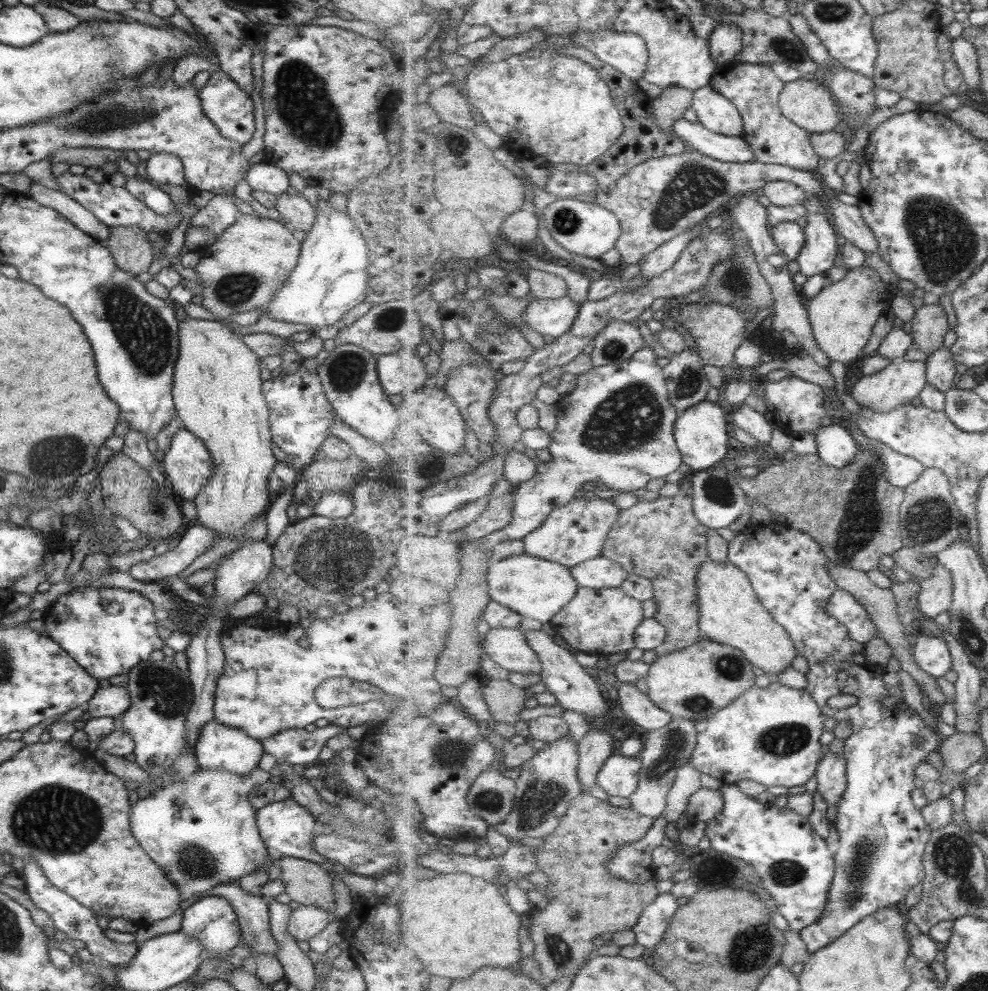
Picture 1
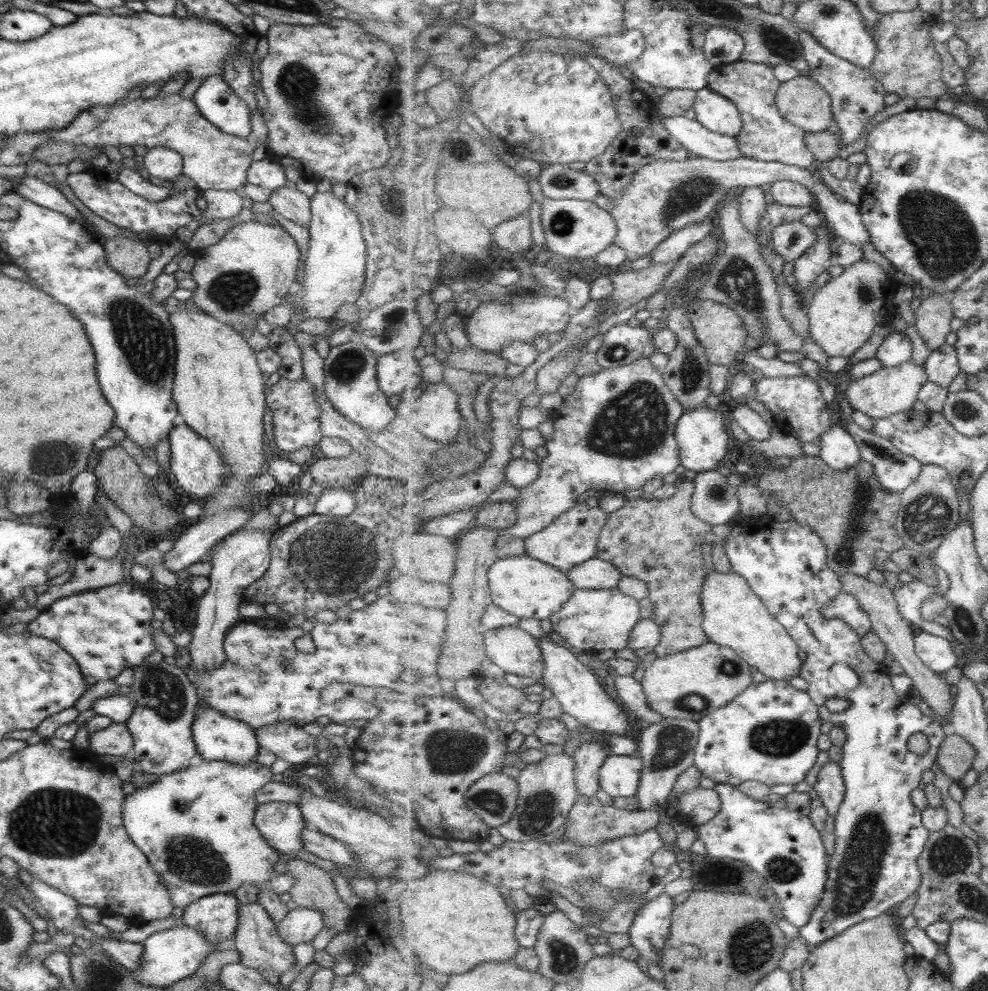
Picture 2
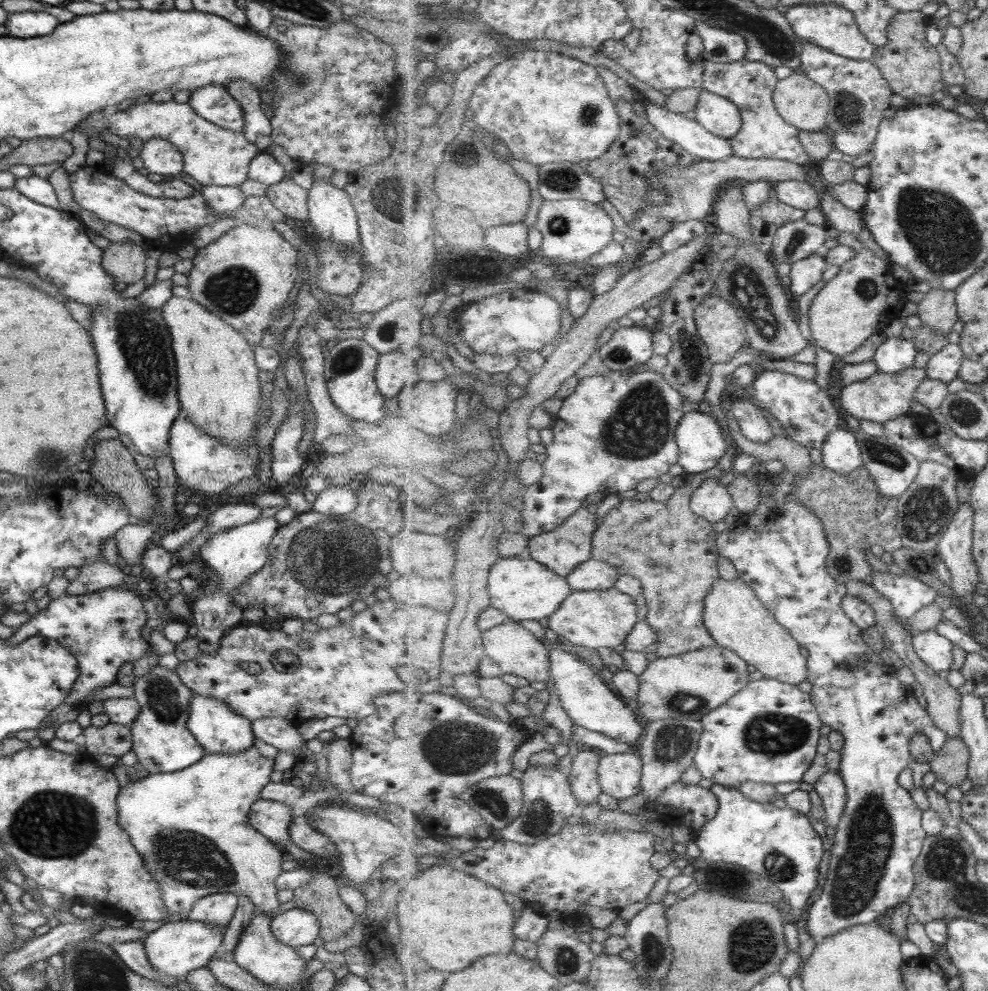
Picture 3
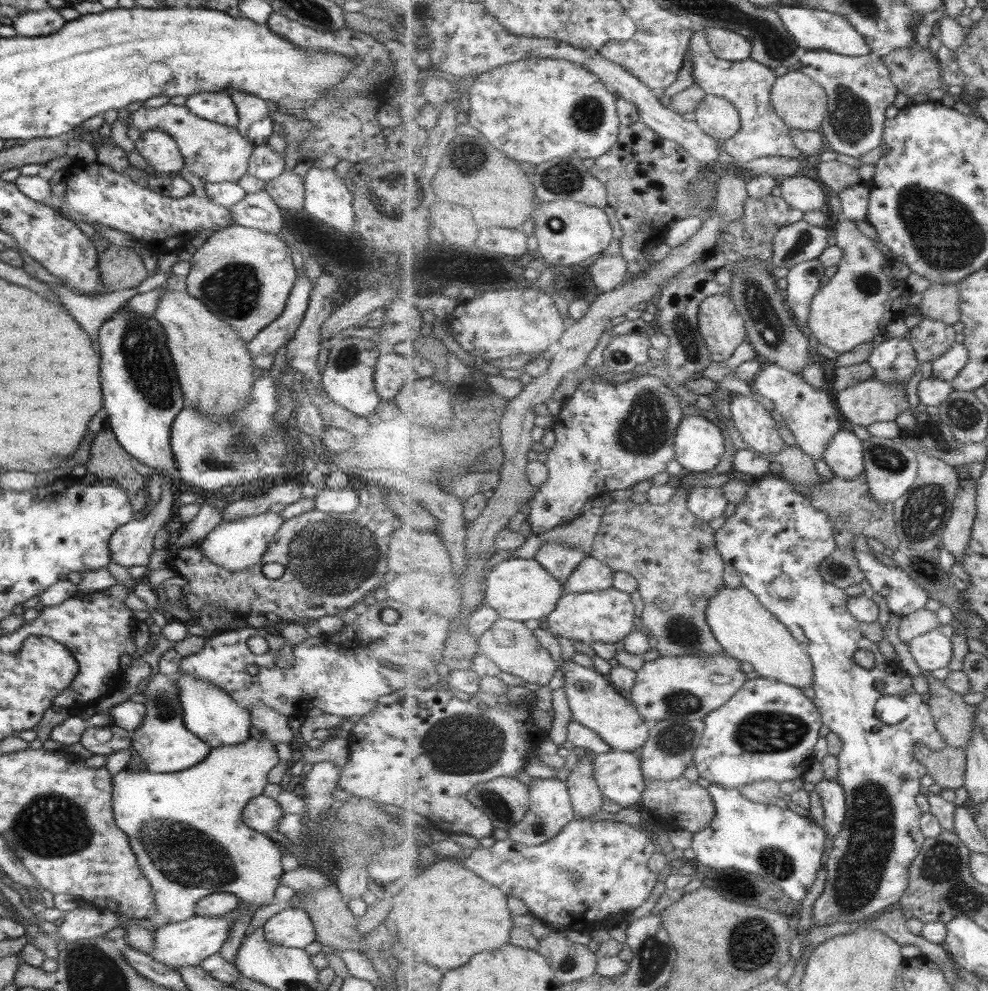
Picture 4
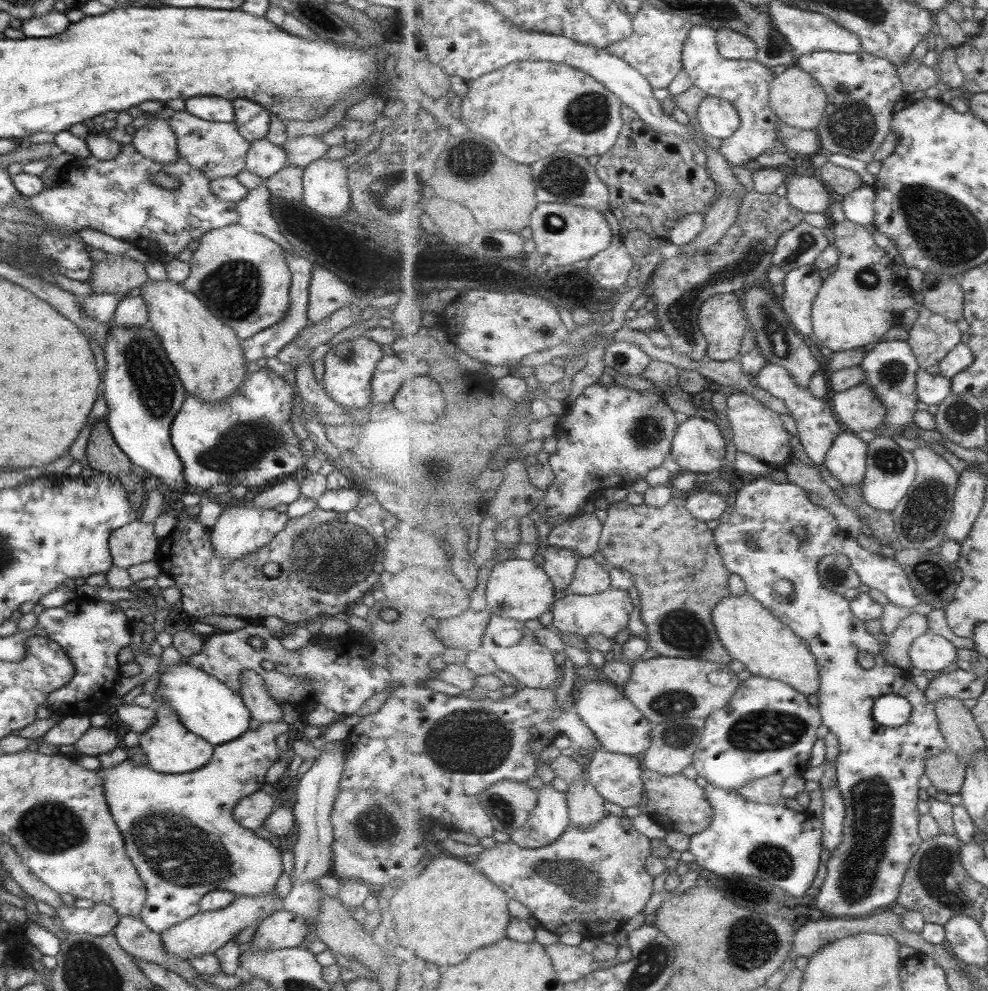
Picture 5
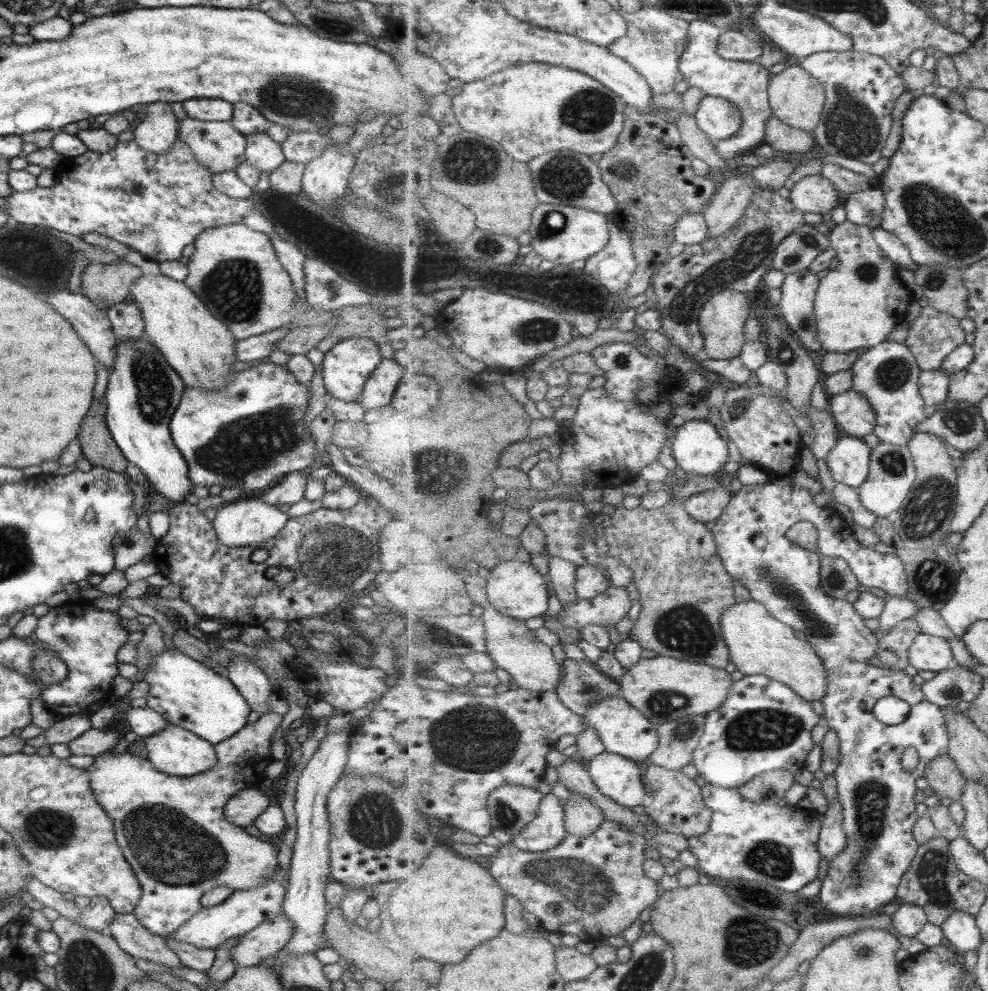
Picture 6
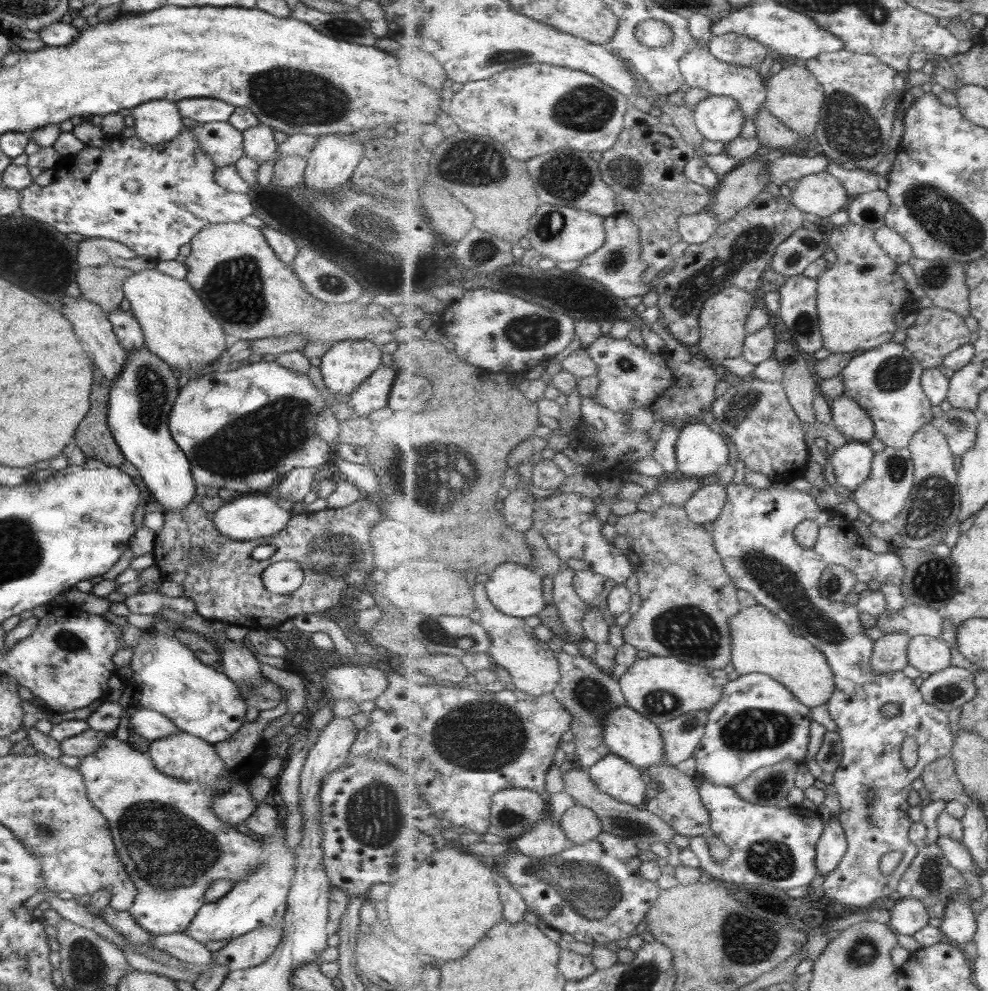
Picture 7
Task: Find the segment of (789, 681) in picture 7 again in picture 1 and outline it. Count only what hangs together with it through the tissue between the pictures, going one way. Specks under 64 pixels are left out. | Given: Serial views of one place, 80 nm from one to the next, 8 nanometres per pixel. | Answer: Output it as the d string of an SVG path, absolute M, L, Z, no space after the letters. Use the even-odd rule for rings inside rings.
M710 559L699 569L697 588L703 635L719 644L731 644L739 648L747 660L769 677L791 667L791 662L799 652L790 632L762 605L751 578L739 566Z

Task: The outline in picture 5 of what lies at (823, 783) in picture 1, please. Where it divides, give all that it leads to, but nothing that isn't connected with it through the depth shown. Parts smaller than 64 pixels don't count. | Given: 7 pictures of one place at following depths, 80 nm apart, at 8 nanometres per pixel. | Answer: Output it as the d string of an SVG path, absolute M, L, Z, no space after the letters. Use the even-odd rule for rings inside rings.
M823 788L824 815L823 846L831 853L837 850L844 837L844 824L846 823L847 804L840 788Z

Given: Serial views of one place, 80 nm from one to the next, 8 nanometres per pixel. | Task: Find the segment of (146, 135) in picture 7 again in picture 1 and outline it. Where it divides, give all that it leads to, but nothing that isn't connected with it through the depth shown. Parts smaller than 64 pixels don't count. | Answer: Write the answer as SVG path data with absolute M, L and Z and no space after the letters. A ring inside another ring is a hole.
M167 153L150 154L145 162L145 172L150 180L161 184L177 186L185 182L182 162L176 156Z

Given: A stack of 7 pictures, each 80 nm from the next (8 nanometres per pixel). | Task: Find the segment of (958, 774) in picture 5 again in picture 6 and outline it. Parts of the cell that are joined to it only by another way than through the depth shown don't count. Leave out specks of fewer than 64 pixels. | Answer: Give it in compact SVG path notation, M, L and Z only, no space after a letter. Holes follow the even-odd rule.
M941 755L932 760L926 768L924 777L934 794L939 797L949 797L955 801L962 798L968 783L962 769L950 755Z

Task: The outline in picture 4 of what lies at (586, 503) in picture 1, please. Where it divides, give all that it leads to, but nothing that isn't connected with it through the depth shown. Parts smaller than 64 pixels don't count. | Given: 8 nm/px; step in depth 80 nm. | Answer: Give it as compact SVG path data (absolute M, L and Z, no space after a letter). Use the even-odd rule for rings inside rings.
M548 541L541 543L534 558L551 575L555 576L559 583L565 585L579 564L582 564L587 557L589 556L585 552L569 545L569 543Z

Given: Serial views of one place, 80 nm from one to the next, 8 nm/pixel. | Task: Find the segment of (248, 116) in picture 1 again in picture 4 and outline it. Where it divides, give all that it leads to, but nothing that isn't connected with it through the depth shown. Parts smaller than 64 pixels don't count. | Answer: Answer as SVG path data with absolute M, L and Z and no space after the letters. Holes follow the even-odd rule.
M201 92L186 98L188 111L203 120L235 127L238 121L237 109L229 95Z

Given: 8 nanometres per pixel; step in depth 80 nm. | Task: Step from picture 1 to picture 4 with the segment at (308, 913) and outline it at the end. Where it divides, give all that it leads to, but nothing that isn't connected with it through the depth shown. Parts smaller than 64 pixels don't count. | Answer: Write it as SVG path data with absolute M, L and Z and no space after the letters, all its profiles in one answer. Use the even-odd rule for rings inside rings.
M287 908L273 914L263 926L263 939L269 945L278 945L284 948L304 949L315 941L313 923L305 910L301 908Z

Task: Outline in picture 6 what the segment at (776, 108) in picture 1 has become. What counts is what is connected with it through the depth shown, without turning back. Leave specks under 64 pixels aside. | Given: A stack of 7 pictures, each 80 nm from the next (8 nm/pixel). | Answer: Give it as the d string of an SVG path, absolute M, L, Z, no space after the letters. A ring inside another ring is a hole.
M706 18L692 21L688 33L690 42L682 54L680 71L690 87L701 88L710 96L725 98L740 108L744 120L742 130L735 136L720 140L714 145L719 154L731 160L743 154L756 154L757 148L765 144L767 119L774 114L770 105L770 84L773 74L759 62L727 60L721 56L718 53L718 40L726 30L715 26L713 22L707 22Z

